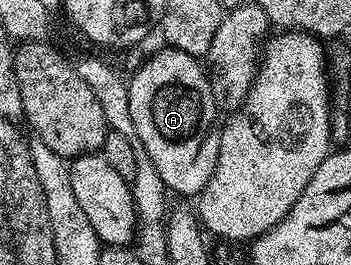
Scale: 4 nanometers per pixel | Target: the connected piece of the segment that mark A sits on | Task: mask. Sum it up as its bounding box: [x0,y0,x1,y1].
[128,47,220,197]

